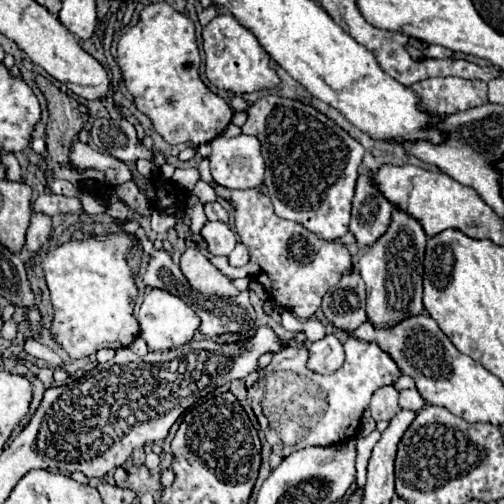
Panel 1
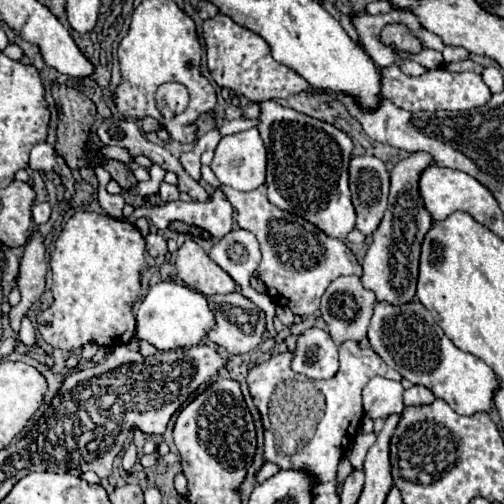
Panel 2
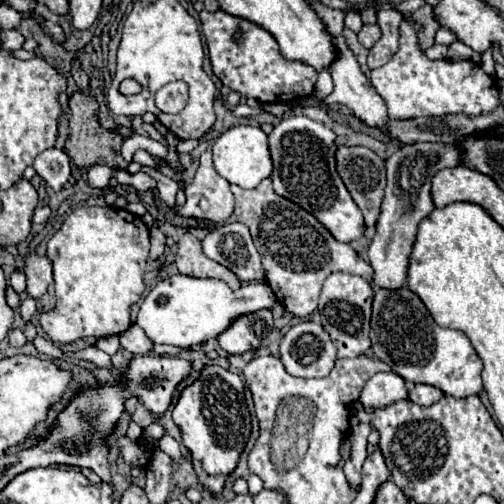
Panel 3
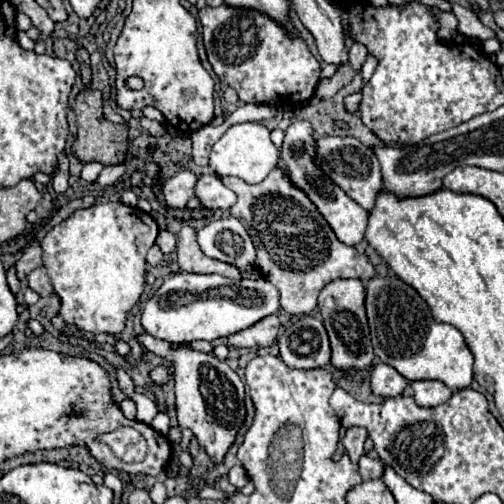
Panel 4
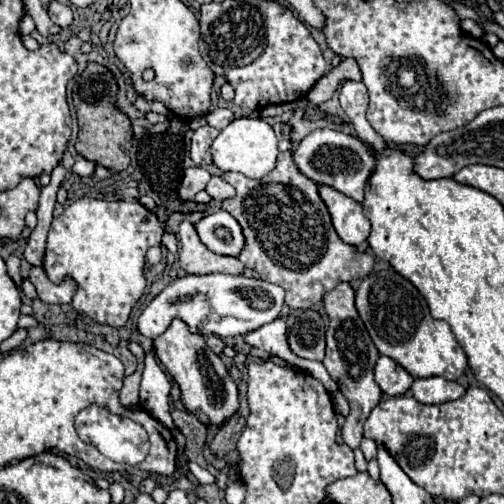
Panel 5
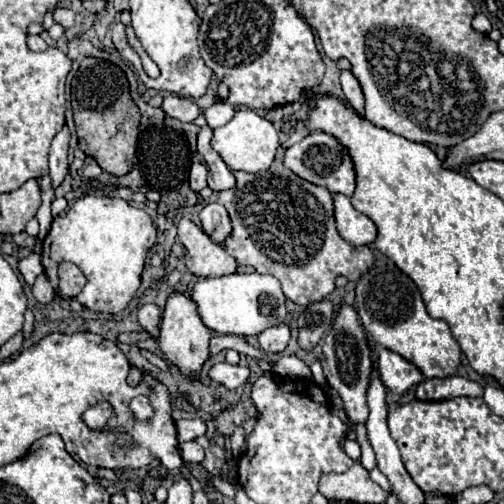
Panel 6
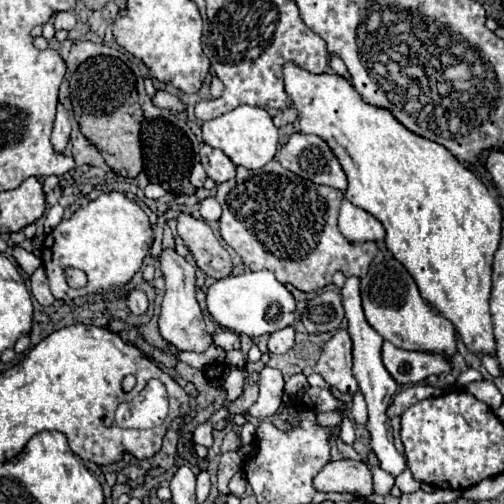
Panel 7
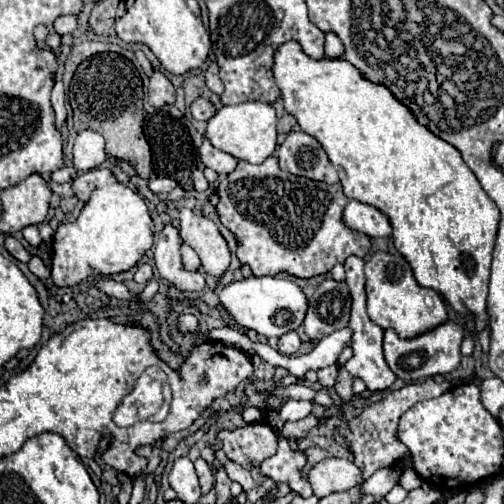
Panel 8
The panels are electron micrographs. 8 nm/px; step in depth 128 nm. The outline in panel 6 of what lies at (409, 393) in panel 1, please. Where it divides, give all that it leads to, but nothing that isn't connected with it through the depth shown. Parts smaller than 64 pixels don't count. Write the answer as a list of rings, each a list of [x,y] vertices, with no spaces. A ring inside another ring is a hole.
[[[446,376],[446,378],[428,378],[418,384],[416,398],[418,400],[448,400],[456,396],[482,396],[484,388],[462,376]]]

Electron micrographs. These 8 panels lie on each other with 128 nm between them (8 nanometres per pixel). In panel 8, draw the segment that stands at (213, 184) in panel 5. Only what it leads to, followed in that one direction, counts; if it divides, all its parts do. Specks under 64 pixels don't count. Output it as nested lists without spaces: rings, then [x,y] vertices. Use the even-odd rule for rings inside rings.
[[[208,140],[202,142],[202,146],[198,148],[198,154],[201,162],[204,162],[204,166],[216,170],[222,176],[224,174],[230,174],[236,168],[236,164],[238,164],[238,160],[234,156],[230,156],[226,152],[218,150],[218,148],[214,148]]]

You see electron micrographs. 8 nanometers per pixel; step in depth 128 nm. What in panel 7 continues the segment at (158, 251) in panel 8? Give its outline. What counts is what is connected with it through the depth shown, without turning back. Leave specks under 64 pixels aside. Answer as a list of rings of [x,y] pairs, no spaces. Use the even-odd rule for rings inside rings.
[[[164,248],[160,254],[160,270],[166,280],[166,294],[162,300],[162,312],[160,312],[160,334],[178,350],[192,350],[192,352],[204,352],[212,344],[212,336],[206,330],[202,310],[196,302],[196,270],[190,266],[190,262],[180,256],[174,248]]]

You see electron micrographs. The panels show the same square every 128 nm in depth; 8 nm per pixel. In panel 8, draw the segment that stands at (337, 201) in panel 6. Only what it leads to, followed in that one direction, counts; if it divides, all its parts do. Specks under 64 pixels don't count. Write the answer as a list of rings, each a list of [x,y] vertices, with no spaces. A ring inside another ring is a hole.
[[[350,200],[350,204],[344,208],[344,224],[370,238],[388,238],[392,234],[388,216],[378,208],[358,200]]]

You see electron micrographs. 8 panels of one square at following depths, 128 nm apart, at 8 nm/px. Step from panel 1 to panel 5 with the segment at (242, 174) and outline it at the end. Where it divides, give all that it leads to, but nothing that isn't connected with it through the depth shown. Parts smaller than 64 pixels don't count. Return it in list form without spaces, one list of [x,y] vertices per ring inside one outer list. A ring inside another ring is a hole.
[[[240,116],[236,120],[232,120],[212,142],[212,156],[214,156],[214,164],[222,170],[222,172],[240,172],[248,178],[262,178],[264,174],[268,174],[274,164],[276,164],[276,156],[278,156],[278,138],[272,130],[272,126],[262,120],[262,118],[250,118],[250,116]]]

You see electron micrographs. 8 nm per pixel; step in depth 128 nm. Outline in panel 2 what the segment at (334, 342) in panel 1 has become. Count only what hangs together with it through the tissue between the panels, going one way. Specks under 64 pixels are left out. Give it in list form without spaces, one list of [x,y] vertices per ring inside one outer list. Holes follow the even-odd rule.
[[[320,328],[304,330],[296,340],[292,370],[308,378],[332,378],[338,372],[338,346]]]

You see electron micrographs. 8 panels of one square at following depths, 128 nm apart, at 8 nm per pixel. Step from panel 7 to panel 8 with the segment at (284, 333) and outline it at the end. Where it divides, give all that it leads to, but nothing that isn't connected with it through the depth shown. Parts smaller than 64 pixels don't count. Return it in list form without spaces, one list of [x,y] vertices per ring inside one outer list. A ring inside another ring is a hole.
[[[288,332],[288,334],[284,334],[284,336],[280,336],[280,340],[278,340],[278,350],[282,352],[282,354],[288,354],[288,356],[292,356],[292,354],[296,354],[296,350],[300,348],[300,336],[296,334],[296,332]]]

